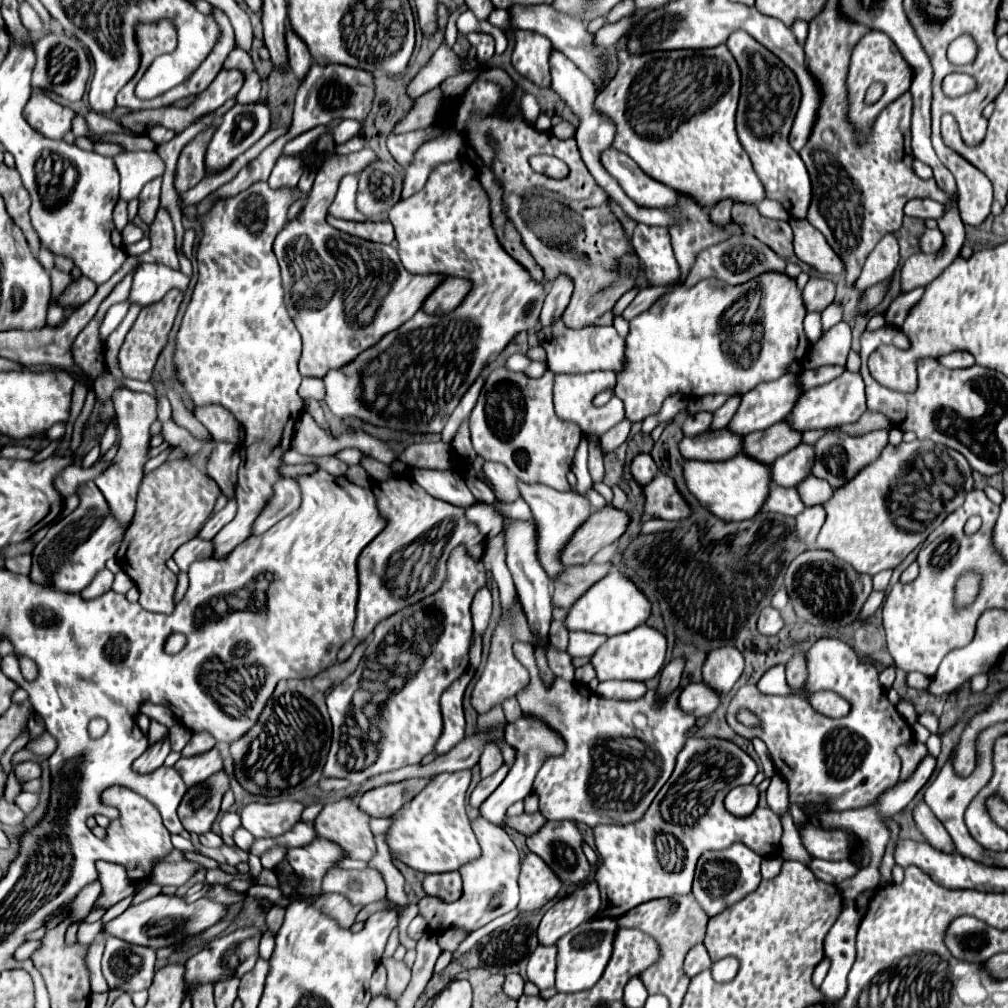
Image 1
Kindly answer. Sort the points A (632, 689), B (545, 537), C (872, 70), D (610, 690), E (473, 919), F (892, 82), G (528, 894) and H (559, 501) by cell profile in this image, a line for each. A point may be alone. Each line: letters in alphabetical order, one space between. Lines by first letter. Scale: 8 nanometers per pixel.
A D
B H
C F
E
G

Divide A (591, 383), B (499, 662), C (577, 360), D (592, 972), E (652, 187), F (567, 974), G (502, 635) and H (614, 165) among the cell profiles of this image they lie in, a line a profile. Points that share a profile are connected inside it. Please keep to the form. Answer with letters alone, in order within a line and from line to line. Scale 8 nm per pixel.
A
B G
C
D F
E H

